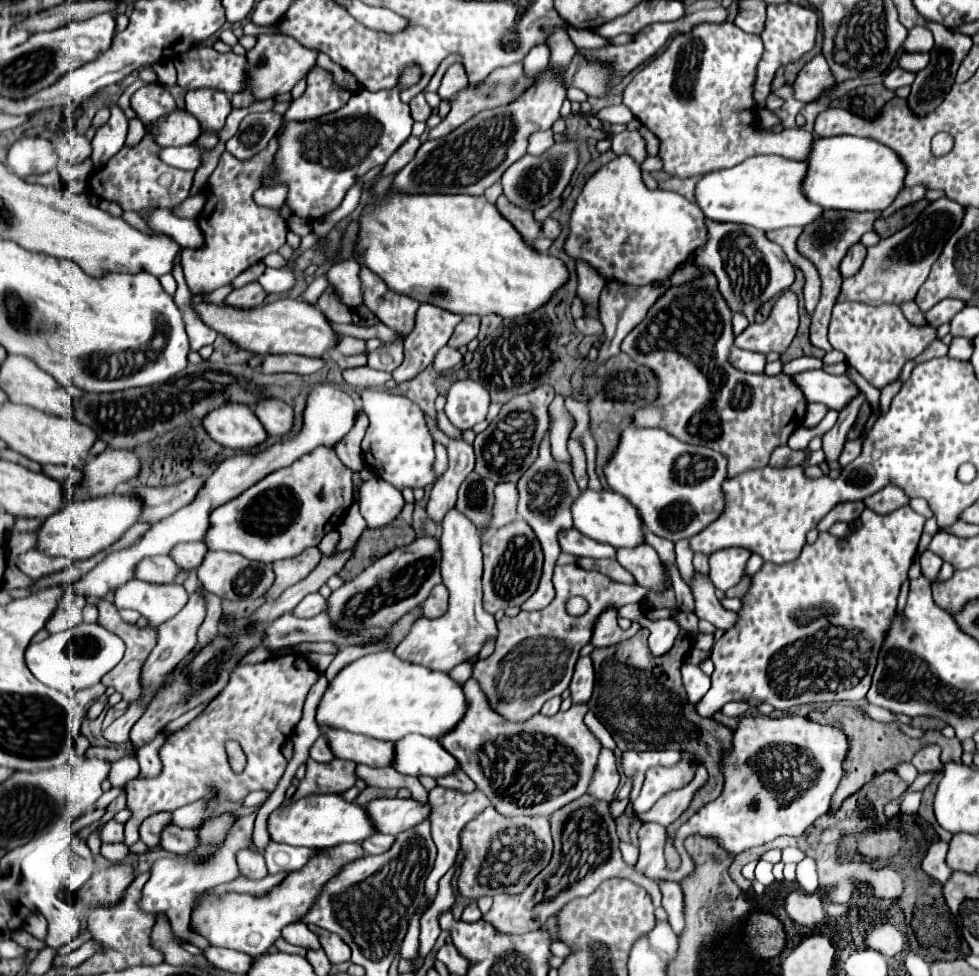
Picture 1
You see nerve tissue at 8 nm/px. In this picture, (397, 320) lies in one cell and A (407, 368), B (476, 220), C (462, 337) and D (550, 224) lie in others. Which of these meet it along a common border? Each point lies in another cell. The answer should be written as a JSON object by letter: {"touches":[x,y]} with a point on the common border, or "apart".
{"A":{"touches":[414,322]},"B":{"touches":[389,286]},"C":"apart","D":"apart"}

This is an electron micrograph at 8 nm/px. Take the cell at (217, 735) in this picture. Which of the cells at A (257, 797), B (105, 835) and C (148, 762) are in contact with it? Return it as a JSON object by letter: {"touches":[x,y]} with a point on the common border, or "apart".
{"A":{"touches":[256,790]},"B":{"touches":[123,833]},"C":{"touches":[160,759]}}

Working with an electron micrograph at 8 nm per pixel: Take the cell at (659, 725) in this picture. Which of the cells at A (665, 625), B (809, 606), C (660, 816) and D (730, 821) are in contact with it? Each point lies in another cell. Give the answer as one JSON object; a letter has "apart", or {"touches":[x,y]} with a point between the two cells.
{"A":{"touches":[649,647]},"B":{"touches":[701,716]},"C":{"touches":[695,793]},"D":{"touches":[694,814]}}

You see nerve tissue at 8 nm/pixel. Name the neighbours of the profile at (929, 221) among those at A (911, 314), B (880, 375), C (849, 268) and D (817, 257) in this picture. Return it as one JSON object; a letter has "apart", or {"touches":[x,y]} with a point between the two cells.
{"A":{"touches":[905,301]},"B":{"touches":[869,304]},"C":{"touches":[860,268]},"D":{"touches":[840,290]}}

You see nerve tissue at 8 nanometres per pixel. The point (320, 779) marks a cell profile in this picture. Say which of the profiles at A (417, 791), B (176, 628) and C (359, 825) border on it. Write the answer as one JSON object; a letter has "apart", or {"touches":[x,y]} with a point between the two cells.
{"A":{"touches":[356,773]},"B":"apart","C":{"touches":[320,793]}}

